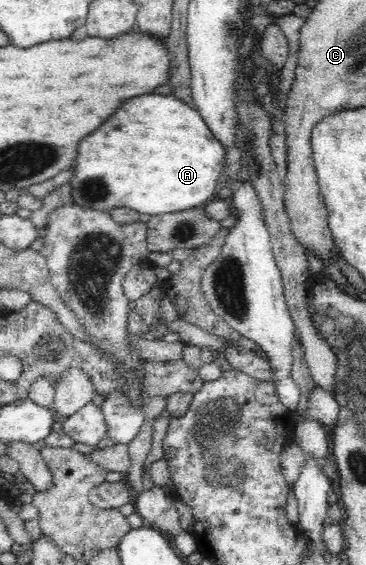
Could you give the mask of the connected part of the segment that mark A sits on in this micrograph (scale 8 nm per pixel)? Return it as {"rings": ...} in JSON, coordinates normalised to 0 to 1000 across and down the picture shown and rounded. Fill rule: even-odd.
{"rings":[[[393,166],[383,173],[344,177],[311,205],[257,230],[257,237],[224,244],[202,287],[202,312],[189,322],[191,343],[208,363],[268,373],[355,368],[391,386],[497,375],[571,358],[620,283],[623,269],[563,227],[530,188],[503,188],[503,181],[481,177],[478,170]]]}

